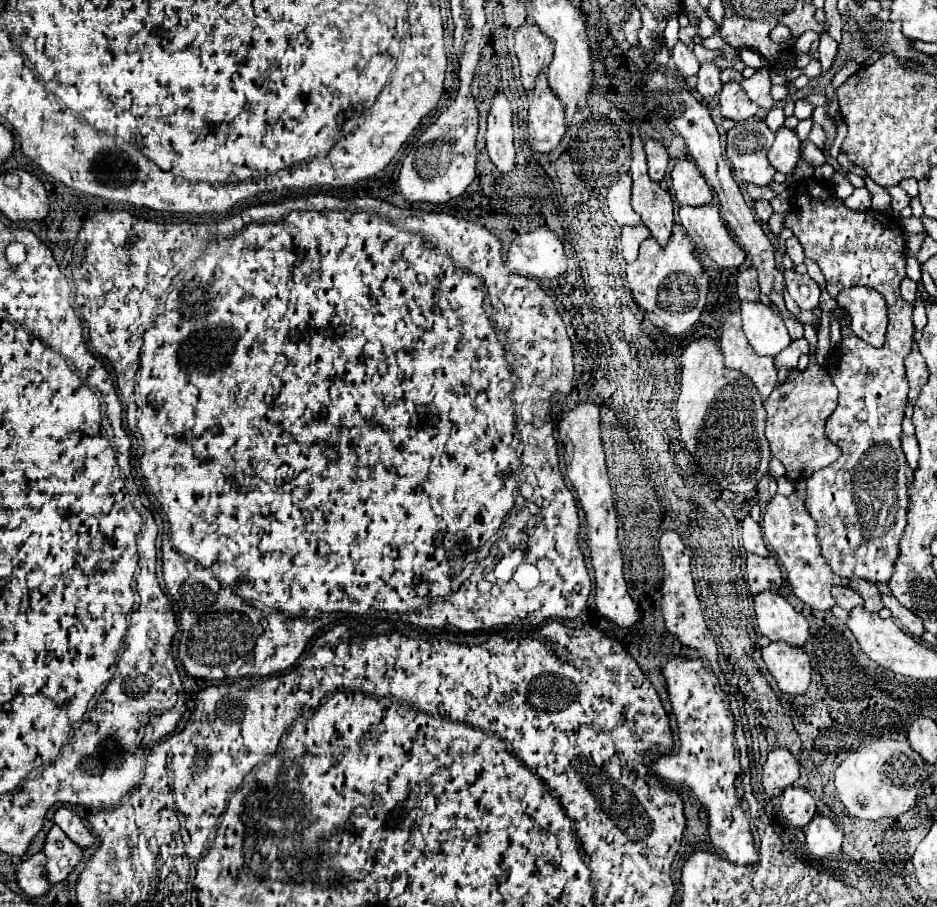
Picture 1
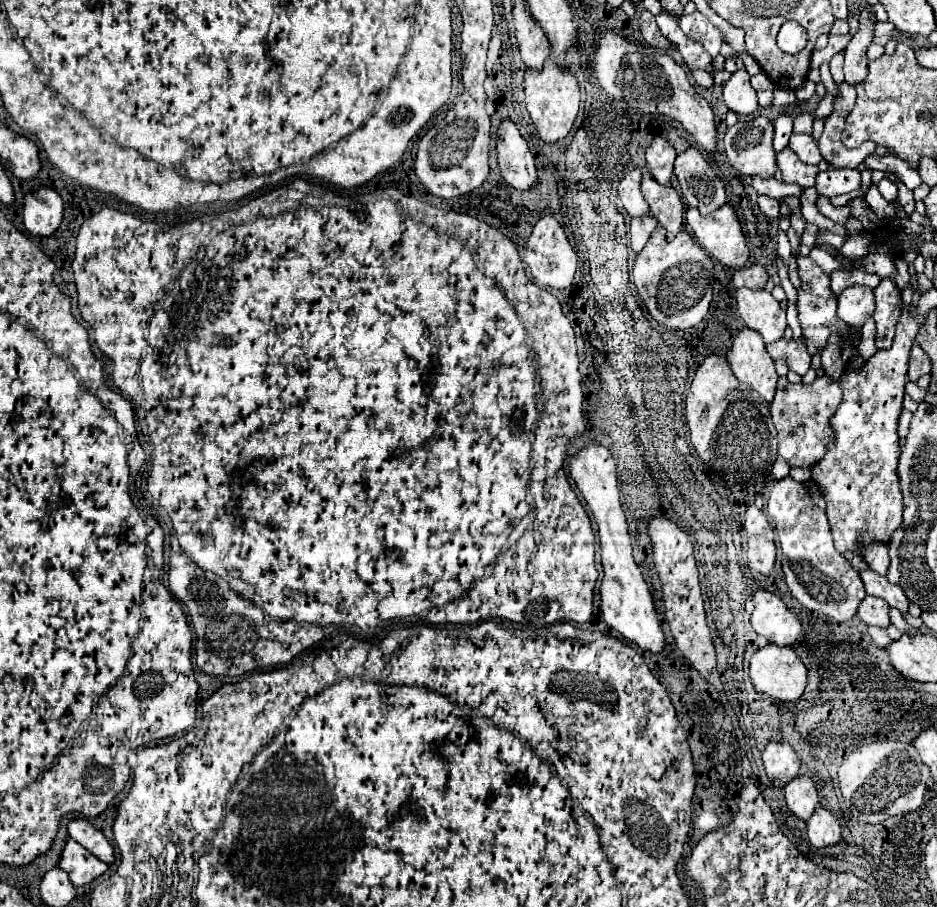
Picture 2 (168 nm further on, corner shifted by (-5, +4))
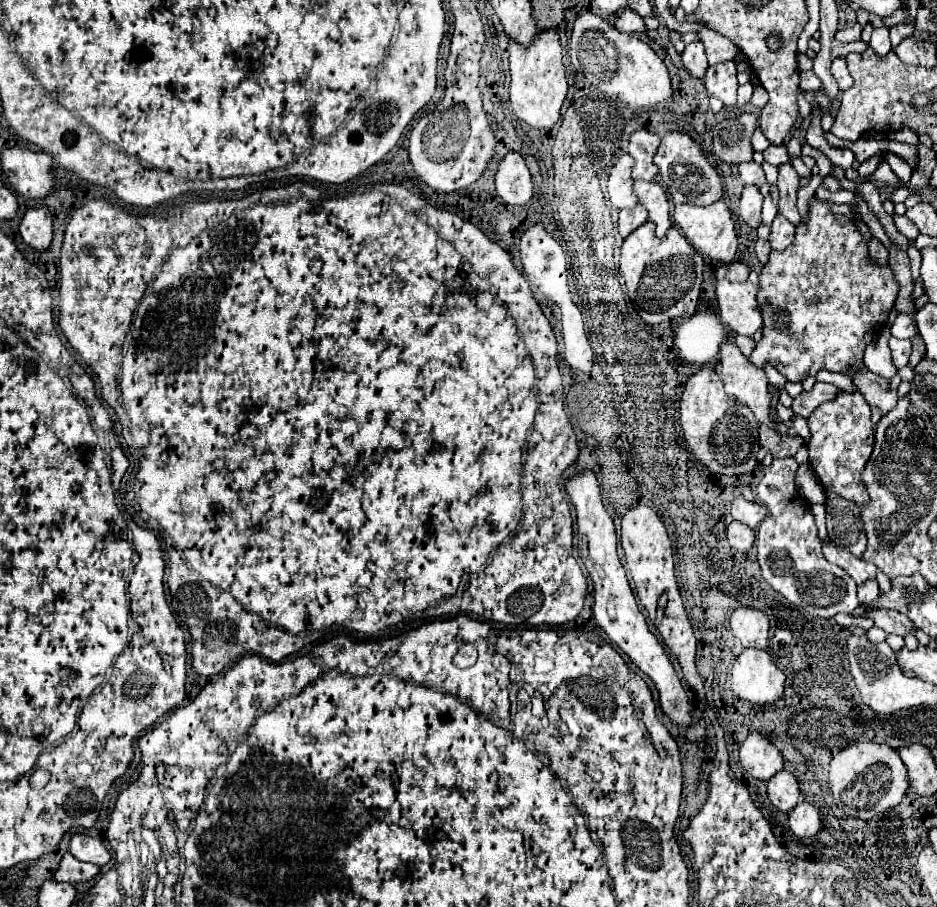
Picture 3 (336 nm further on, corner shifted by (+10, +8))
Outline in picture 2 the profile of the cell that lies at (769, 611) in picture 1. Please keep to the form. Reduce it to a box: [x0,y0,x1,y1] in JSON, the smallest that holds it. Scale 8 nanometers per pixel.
[750,590,800,646]

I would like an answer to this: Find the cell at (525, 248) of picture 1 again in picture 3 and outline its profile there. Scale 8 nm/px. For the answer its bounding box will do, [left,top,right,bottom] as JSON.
[519,224,571,304]

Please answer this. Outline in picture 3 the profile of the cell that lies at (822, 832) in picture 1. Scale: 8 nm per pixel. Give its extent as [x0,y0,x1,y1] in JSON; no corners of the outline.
[789,800,821,838]

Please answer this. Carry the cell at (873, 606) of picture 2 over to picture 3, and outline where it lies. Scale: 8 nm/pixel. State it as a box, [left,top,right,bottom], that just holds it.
[865,610,913,636]

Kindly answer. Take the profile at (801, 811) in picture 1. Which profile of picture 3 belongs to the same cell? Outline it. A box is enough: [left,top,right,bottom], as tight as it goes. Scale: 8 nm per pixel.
[767,772,799,812]

